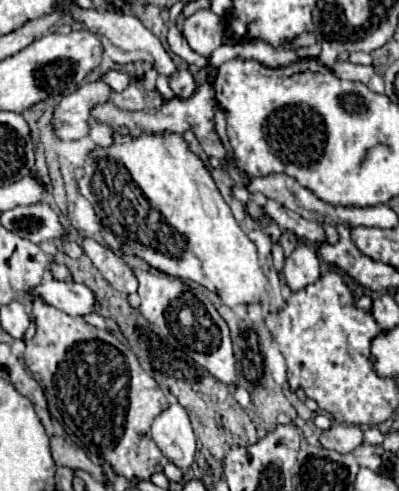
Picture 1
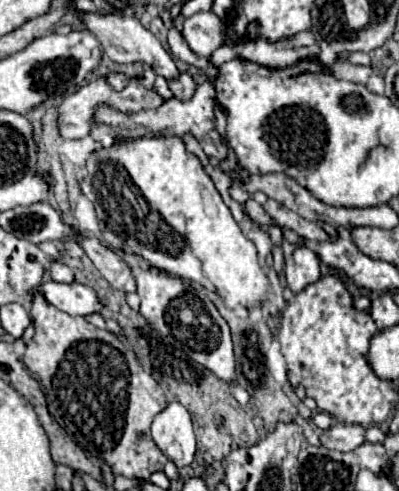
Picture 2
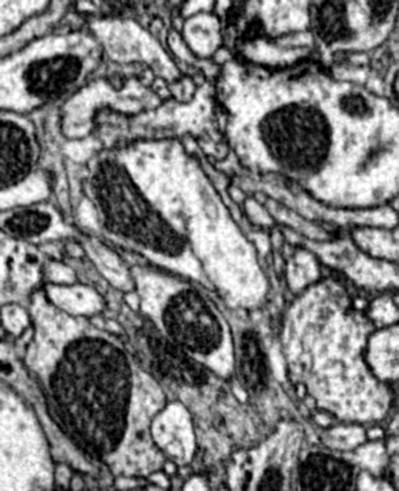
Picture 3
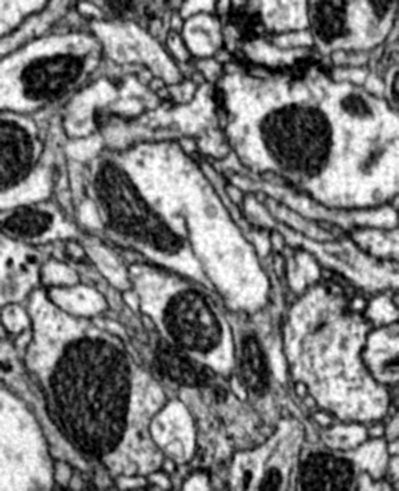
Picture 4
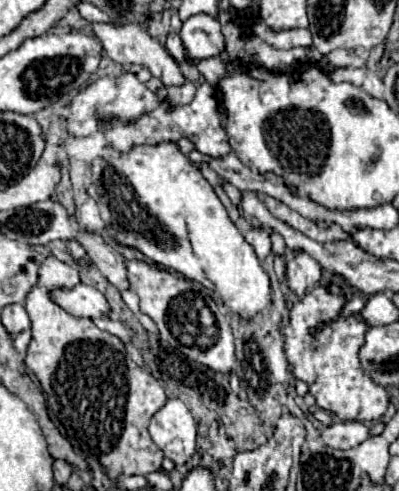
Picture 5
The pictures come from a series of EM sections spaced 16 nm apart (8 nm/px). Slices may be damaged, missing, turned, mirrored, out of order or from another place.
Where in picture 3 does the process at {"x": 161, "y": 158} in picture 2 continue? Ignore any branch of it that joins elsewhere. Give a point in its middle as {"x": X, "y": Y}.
{"x": 154, "y": 199}

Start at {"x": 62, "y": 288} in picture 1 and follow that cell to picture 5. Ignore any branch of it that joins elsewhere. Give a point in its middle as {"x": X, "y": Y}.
{"x": 84, "y": 301}

